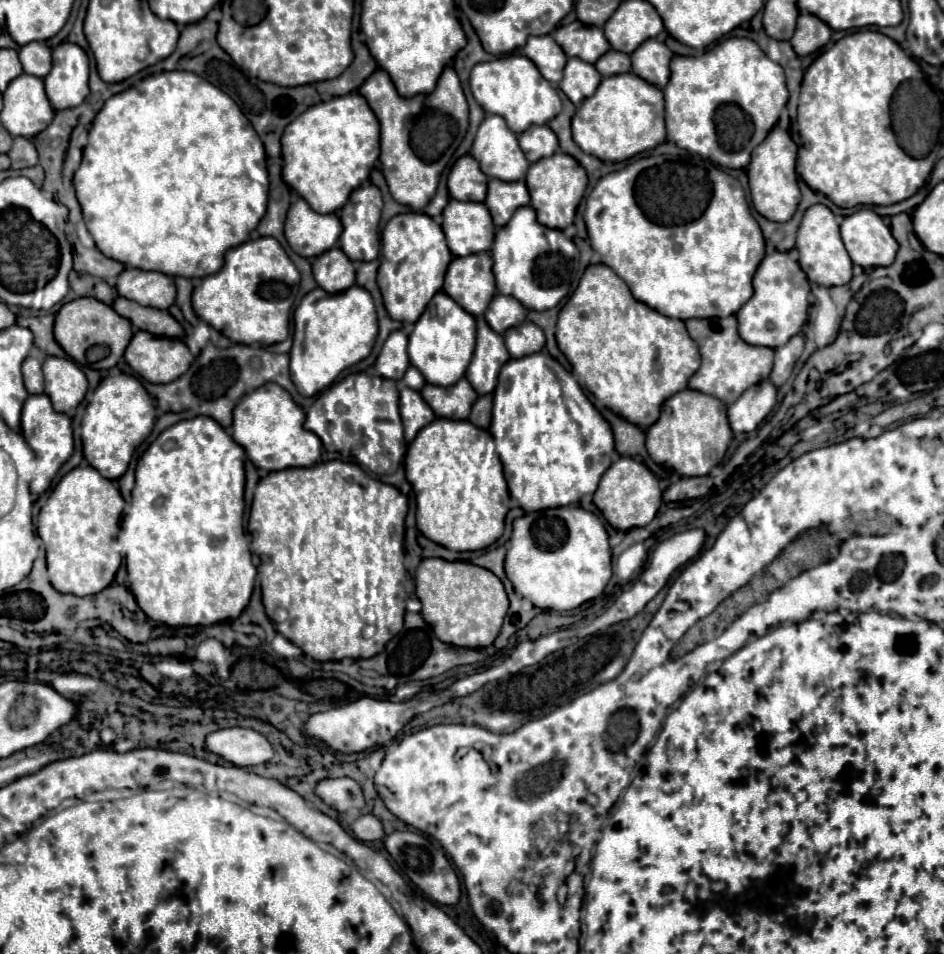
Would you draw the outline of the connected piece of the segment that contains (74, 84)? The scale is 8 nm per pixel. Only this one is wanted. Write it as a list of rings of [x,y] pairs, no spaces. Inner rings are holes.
[[[72,42],[58,44],[52,50],[52,70],[44,84],[56,110],[80,106],[90,92],[86,52]]]

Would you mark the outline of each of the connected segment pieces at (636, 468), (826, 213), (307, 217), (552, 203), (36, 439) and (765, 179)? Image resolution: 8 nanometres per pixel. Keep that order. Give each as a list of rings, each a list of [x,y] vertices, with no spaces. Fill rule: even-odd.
[[[618,458],[608,472],[602,476],[598,490],[594,492],[594,504],[604,514],[604,518],[618,530],[630,530],[636,526],[646,526],[658,512],[662,502],[662,490],[658,478],[634,458]]]
[[[814,204],[804,212],[804,218],[802,218],[800,228],[798,228],[796,248],[800,252],[798,262],[804,268],[810,282],[830,288],[830,286],[848,284],[852,280],[852,260],[850,260],[850,256],[840,240],[836,216],[830,212],[828,206]]]
[[[298,198],[288,210],[284,232],[290,248],[296,254],[314,258],[338,244],[340,228],[342,224],[336,214],[312,212],[308,202],[304,198]]]
[[[556,152],[548,158],[538,160],[536,164],[530,166],[528,174],[526,174],[526,184],[528,184],[528,192],[530,192],[530,206],[536,210],[540,224],[548,226],[548,228],[556,228],[556,230],[564,230],[566,226],[572,224],[576,208],[586,192],[586,172],[584,168],[566,152]]]
[[[36,394],[36,396],[28,396],[22,406],[20,428],[22,428],[24,438],[36,452],[36,472],[30,482],[30,490],[32,490],[32,494],[40,496],[50,486],[50,480],[56,476],[60,466],[72,456],[74,441],[70,418],[62,412],[56,412],[46,394]]]
[[[776,124],[766,140],[752,150],[752,160],[748,164],[748,180],[750,180],[750,196],[754,208],[768,220],[788,222],[796,212],[800,202],[800,188],[796,182],[796,152],[798,146],[792,142],[790,134]]]

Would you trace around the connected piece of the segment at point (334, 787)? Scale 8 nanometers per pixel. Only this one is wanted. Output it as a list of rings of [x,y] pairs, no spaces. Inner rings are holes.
[[[330,778],[316,786],[316,794],[338,812],[348,812],[352,808],[364,808],[366,798],[362,786],[352,778]]]

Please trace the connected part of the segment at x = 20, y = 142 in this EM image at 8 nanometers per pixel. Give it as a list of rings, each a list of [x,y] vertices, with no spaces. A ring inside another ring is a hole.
[[[14,138],[12,150],[8,152],[10,160],[12,160],[12,168],[20,170],[20,168],[28,168],[28,166],[36,166],[38,164],[38,152],[36,146],[32,144],[32,140],[28,138]]]

